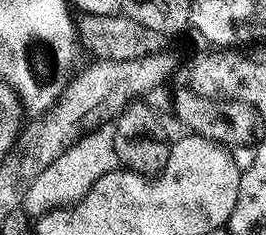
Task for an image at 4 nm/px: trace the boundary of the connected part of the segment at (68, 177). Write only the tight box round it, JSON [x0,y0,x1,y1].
[24,127,117,215]

